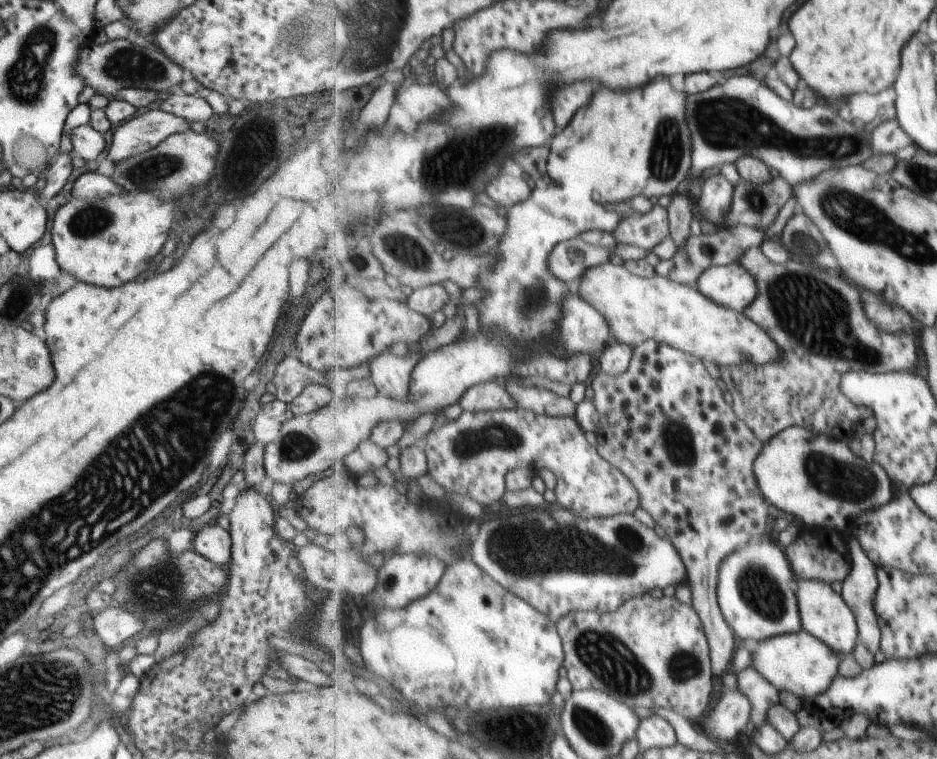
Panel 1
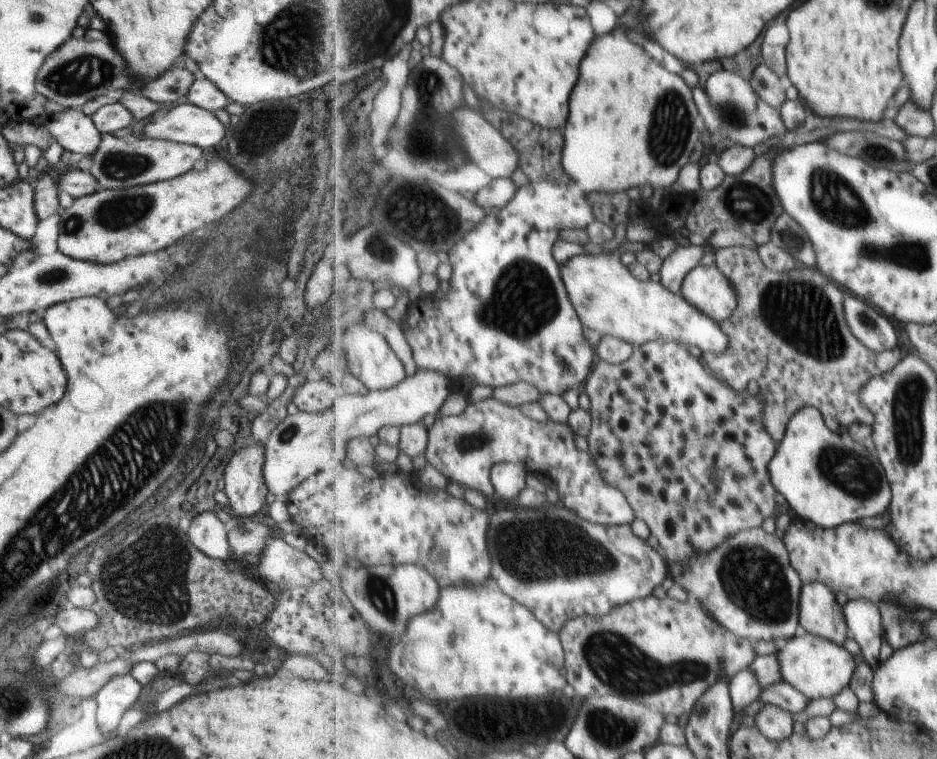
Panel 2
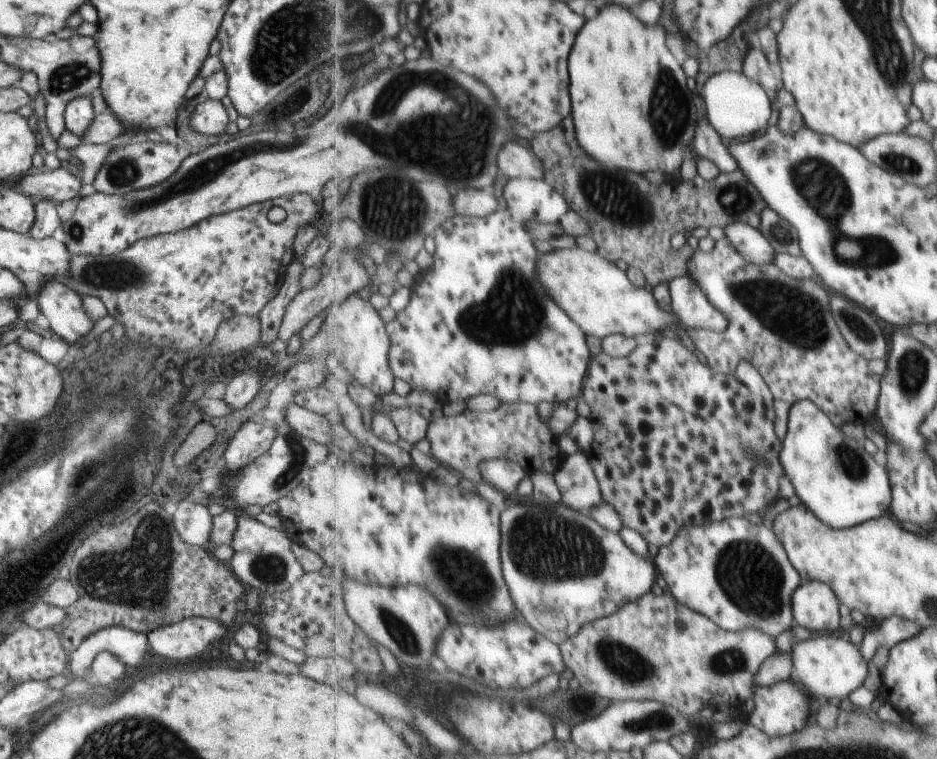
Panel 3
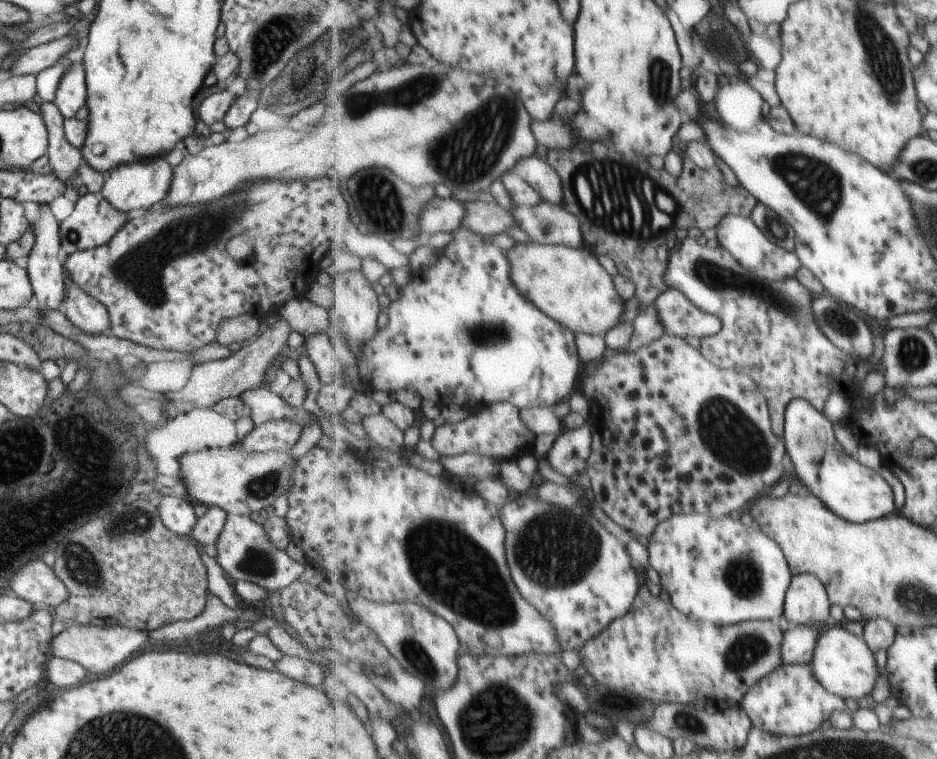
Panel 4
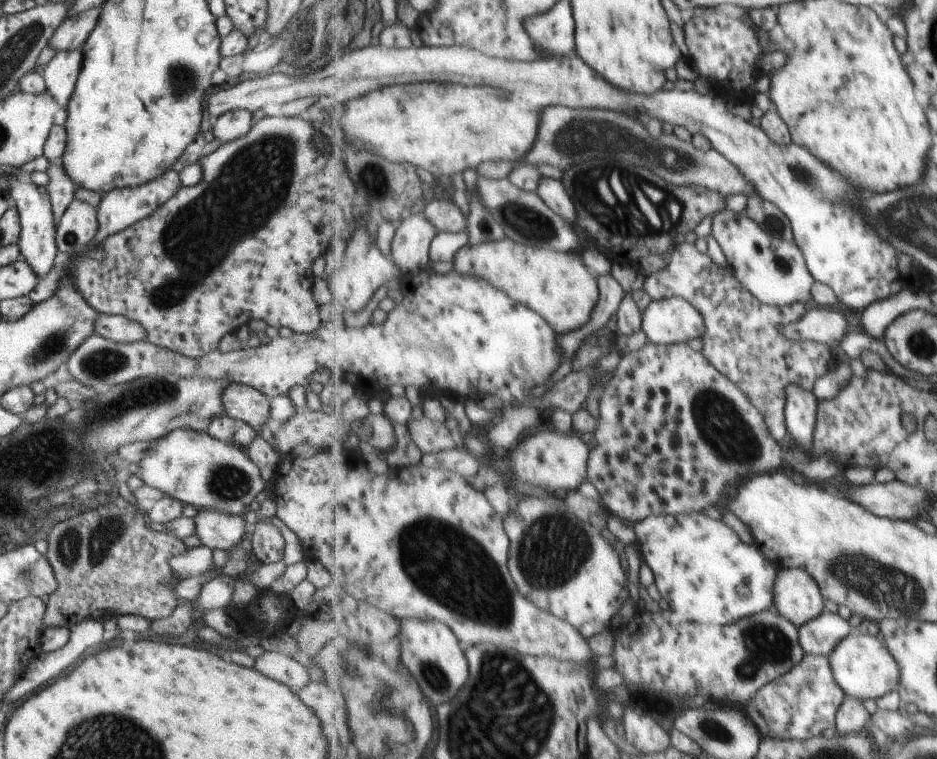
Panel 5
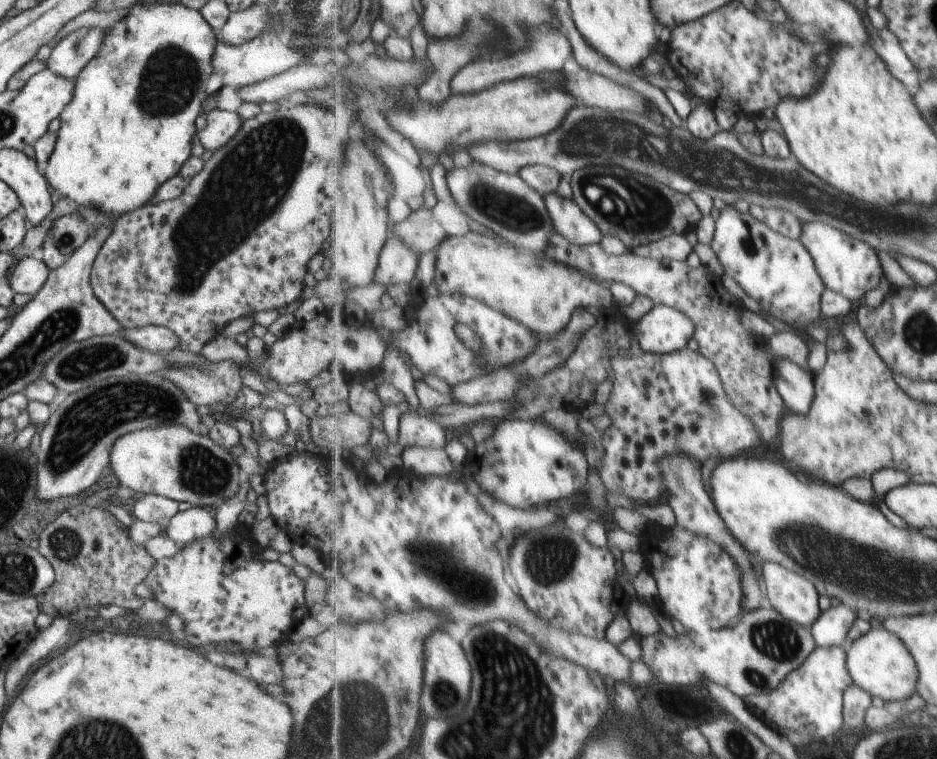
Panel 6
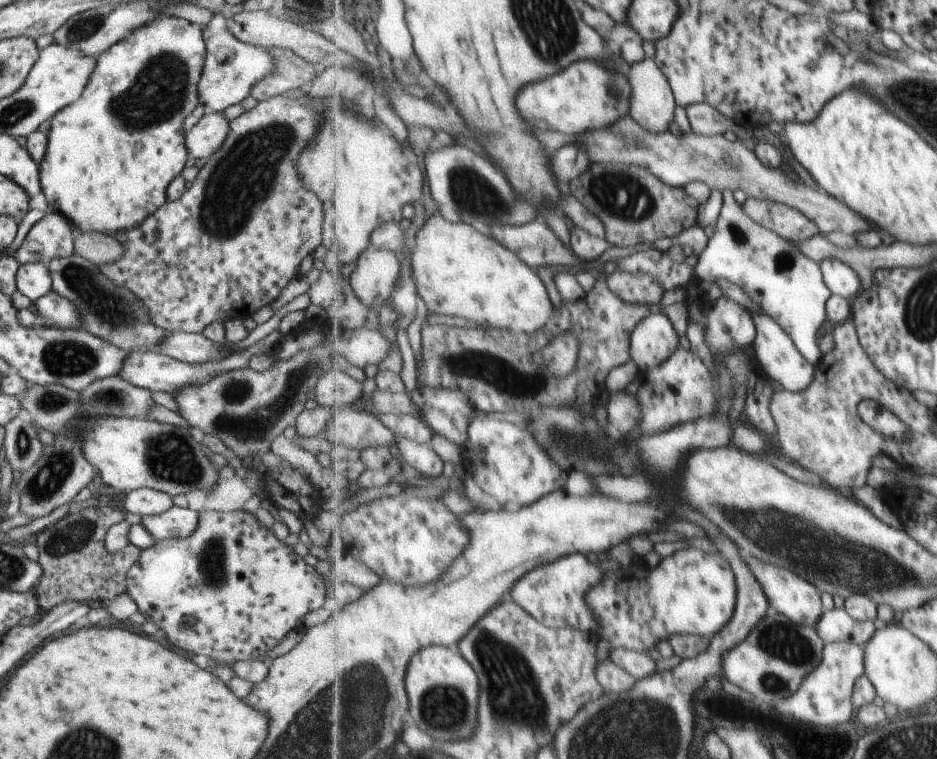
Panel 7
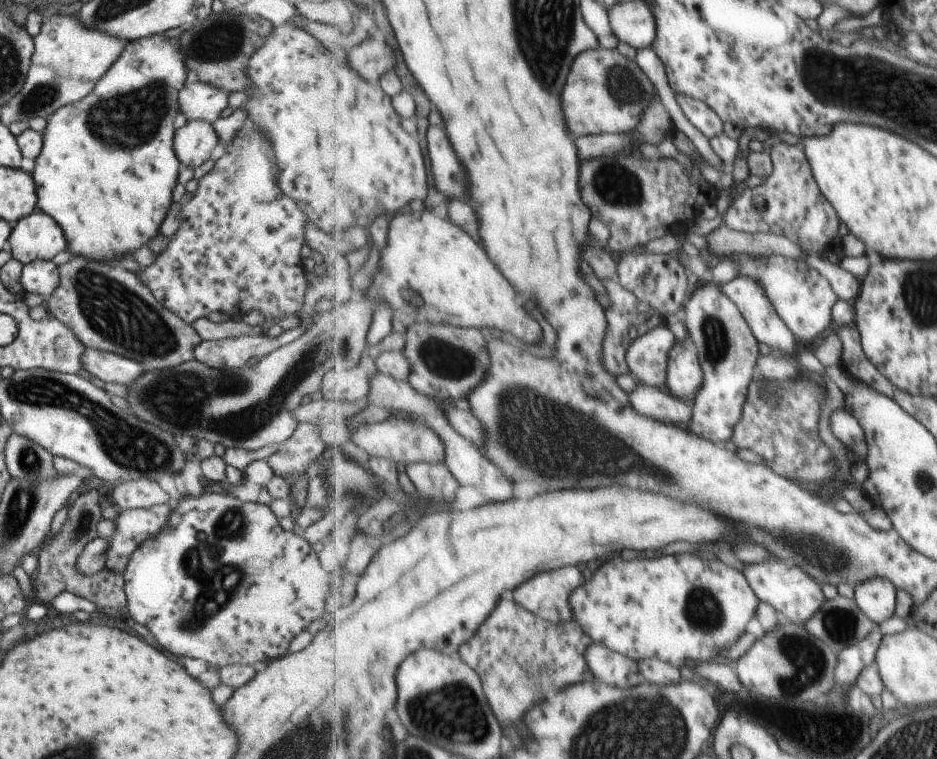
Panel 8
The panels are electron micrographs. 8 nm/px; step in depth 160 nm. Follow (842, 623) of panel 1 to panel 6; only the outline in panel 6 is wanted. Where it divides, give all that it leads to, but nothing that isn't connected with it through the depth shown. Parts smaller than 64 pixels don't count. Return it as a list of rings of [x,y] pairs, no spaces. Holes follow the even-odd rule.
[[[770,561],[764,563],[762,574],[770,604],[787,620],[811,629],[822,614],[815,584],[803,574]]]

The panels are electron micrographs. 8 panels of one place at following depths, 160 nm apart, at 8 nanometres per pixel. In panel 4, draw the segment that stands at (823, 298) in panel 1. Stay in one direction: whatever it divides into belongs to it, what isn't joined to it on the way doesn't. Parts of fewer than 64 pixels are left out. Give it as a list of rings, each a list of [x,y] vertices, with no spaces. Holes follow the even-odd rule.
[[[686,238],[672,253],[669,268],[665,272],[665,282],[668,288],[681,290],[701,310],[718,315],[723,320],[723,330],[719,334],[700,340],[700,351],[717,367],[749,374],[759,384],[770,404],[774,432],[779,438],[784,438],[786,411],[795,399],[806,399],[819,411],[823,411],[831,392],[857,387],[868,372],[877,369],[876,364],[863,358],[847,356],[842,348],[835,346],[819,330],[817,320],[813,318],[813,292],[797,278],[787,278],[783,282],[756,279],[720,244],[713,249],[705,246],[703,240]]]

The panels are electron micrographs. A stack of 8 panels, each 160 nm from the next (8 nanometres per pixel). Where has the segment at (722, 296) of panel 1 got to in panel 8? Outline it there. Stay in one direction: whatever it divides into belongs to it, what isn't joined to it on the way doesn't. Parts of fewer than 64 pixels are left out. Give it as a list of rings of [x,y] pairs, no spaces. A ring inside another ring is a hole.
[[[666,326],[655,327],[628,348],[626,362],[635,380],[663,388],[668,379],[670,350],[676,345],[673,332]]]

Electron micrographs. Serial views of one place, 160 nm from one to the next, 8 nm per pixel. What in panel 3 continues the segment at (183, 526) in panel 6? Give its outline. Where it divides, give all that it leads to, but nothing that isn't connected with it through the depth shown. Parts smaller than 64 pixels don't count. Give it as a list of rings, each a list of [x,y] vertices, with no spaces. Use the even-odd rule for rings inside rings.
[[[240,513],[237,517],[237,528],[233,530],[233,538],[228,545],[233,550],[226,563],[228,568],[238,580],[259,590],[261,595],[282,592],[304,574],[290,550],[290,540],[284,532],[279,532],[277,528],[269,528],[253,518],[244,518]]]

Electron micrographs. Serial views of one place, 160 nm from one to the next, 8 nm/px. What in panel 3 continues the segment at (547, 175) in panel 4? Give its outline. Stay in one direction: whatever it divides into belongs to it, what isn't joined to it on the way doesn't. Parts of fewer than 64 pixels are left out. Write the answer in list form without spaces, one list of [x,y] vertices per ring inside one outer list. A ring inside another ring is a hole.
[[[507,142],[507,146],[499,152],[497,166],[499,176],[508,179],[545,178],[545,166],[541,158],[535,156],[529,148],[513,142]]]

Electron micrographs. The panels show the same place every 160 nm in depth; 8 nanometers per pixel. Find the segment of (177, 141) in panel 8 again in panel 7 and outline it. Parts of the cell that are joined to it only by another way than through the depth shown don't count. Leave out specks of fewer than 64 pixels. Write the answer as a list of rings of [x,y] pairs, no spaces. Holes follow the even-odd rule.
[[[207,113],[197,123],[184,131],[186,154],[199,160],[210,157],[226,137],[228,121],[223,113]]]

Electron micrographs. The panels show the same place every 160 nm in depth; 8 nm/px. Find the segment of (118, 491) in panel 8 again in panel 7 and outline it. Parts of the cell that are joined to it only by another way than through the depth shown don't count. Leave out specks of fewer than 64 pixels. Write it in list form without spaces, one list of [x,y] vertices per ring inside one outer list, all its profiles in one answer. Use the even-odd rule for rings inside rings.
[[[138,488],[124,493],[122,498],[125,512],[138,514],[140,517],[165,512],[171,505],[171,497],[155,489]]]

